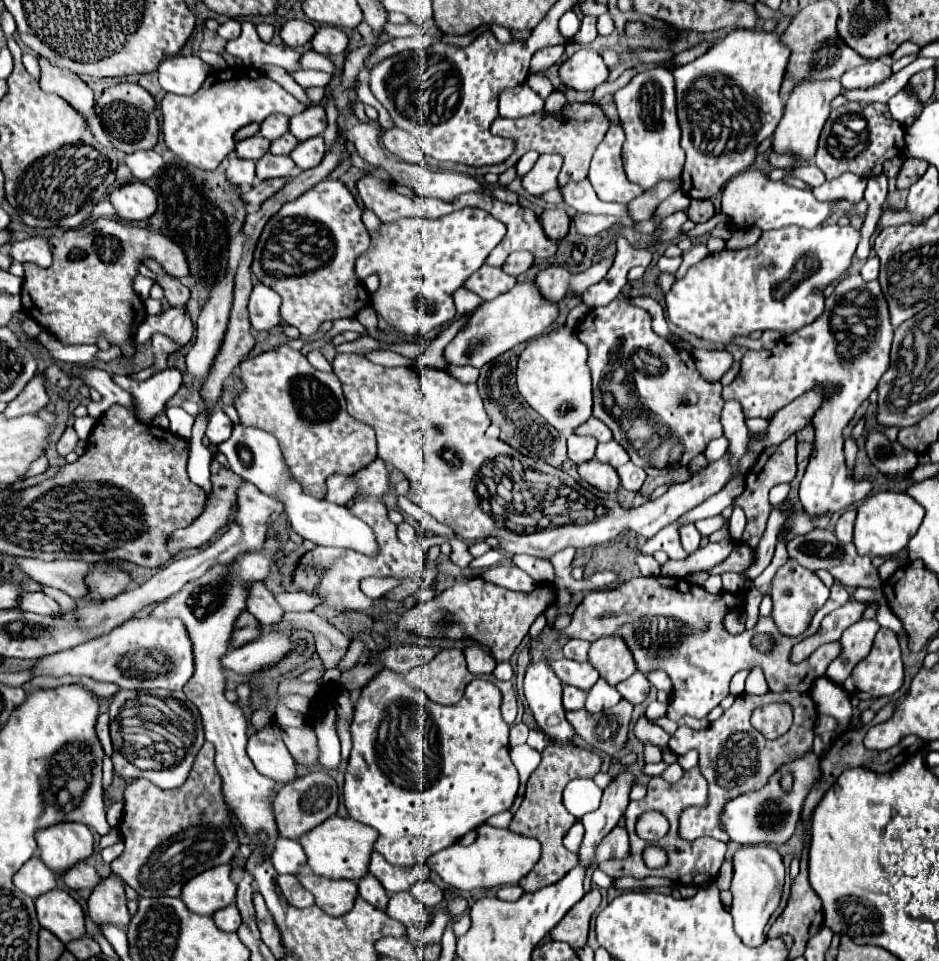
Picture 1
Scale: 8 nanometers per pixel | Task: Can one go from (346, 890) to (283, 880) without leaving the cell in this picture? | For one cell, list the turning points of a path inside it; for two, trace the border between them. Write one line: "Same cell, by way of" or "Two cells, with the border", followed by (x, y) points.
Two cells, with the border (297, 875), (298, 879), (300, 880), (300, 883), (302, 883), (302, 885), (308, 891), (310, 891), (312, 895), (314, 895), (315, 904)

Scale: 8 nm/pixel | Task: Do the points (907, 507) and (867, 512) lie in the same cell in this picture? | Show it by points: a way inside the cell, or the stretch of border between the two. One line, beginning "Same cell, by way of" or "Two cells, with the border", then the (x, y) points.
Same cell, by way of (896, 515)

